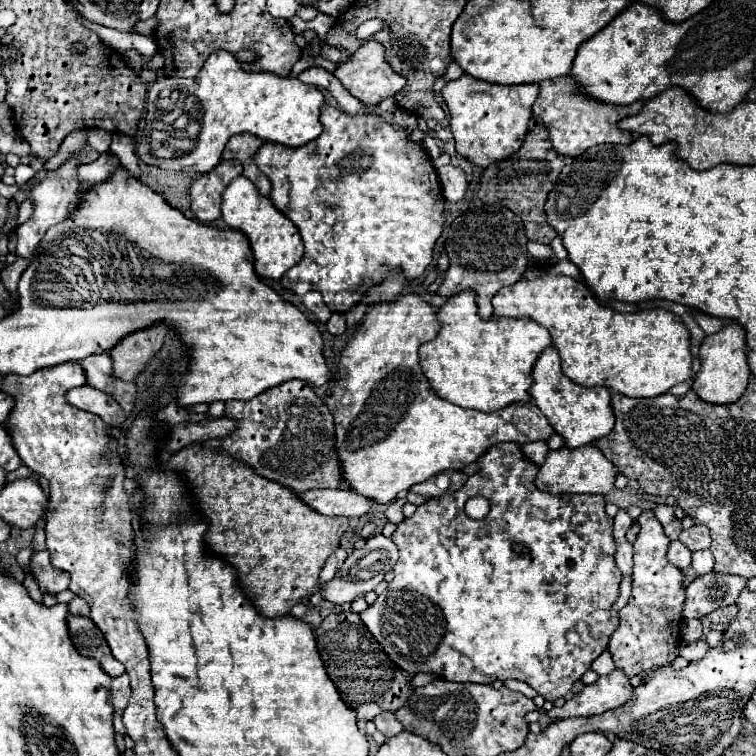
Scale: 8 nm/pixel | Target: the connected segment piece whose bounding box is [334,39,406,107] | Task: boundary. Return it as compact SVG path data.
M372 39L366 41L356 53L352 53L344 63L338 63L334 77L338 77L340 83L350 91L350 95L354 95L366 107L374 107L380 101L396 95L406 83L406 79L402 75L396 75L392 71L392 67L388 67L388 63L384 63L384 47L380 47L380 43L372 41Z

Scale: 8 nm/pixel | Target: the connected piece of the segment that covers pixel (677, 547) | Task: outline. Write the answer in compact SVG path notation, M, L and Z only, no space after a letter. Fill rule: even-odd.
M672 541L670 549L668 549L668 559L670 563L674 563L678 569L686 569L690 565L690 557L692 553L680 543L680 541Z

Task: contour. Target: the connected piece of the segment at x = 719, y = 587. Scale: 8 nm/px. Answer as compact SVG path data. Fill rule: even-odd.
M710 571L706 575L696 577L686 587L684 617L702 619L718 607L734 605L744 587L746 587L746 579L738 575Z

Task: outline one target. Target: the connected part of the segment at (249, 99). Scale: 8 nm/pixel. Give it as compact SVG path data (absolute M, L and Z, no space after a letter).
M214 51L194 79L160 77L148 93L148 117L154 115L156 99L162 89L178 89L196 97L196 101L200 103L200 131L190 153L178 153L166 159L156 157L150 139L140 139L136 149L140 161L146 165L156 165L160 169L210 173L220 163L228 139L240 133L250 133L262 141L278 143L284 147L302 147L322 133L318 117L324 97L314 85L306 85L298 79L278 77L272 73L248 73L228 51Z

